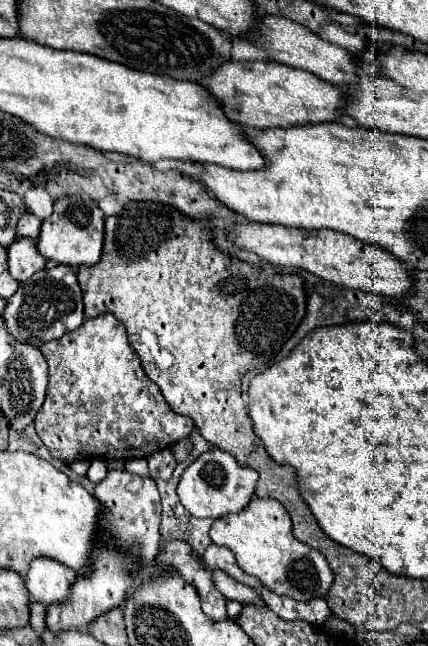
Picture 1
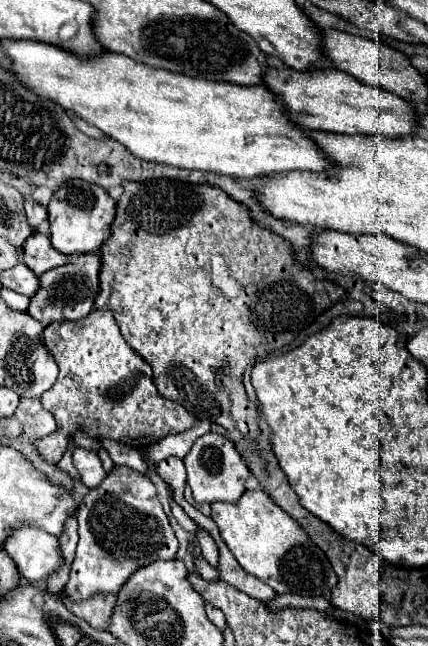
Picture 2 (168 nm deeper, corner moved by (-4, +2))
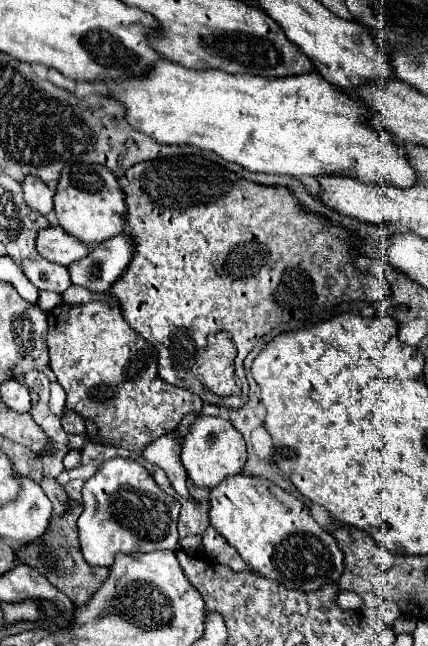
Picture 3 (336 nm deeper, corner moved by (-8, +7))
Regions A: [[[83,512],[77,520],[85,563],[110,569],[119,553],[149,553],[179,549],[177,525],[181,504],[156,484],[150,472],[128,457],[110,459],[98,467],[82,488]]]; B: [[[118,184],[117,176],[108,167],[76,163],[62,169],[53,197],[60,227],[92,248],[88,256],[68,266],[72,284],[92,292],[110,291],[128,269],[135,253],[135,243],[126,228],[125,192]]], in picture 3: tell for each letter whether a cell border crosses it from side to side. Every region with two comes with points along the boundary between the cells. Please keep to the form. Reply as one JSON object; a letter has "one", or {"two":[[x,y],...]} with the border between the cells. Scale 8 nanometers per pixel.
{"A":"one","B":{"two":[[126,228],[97,243],[92,248]]}}

